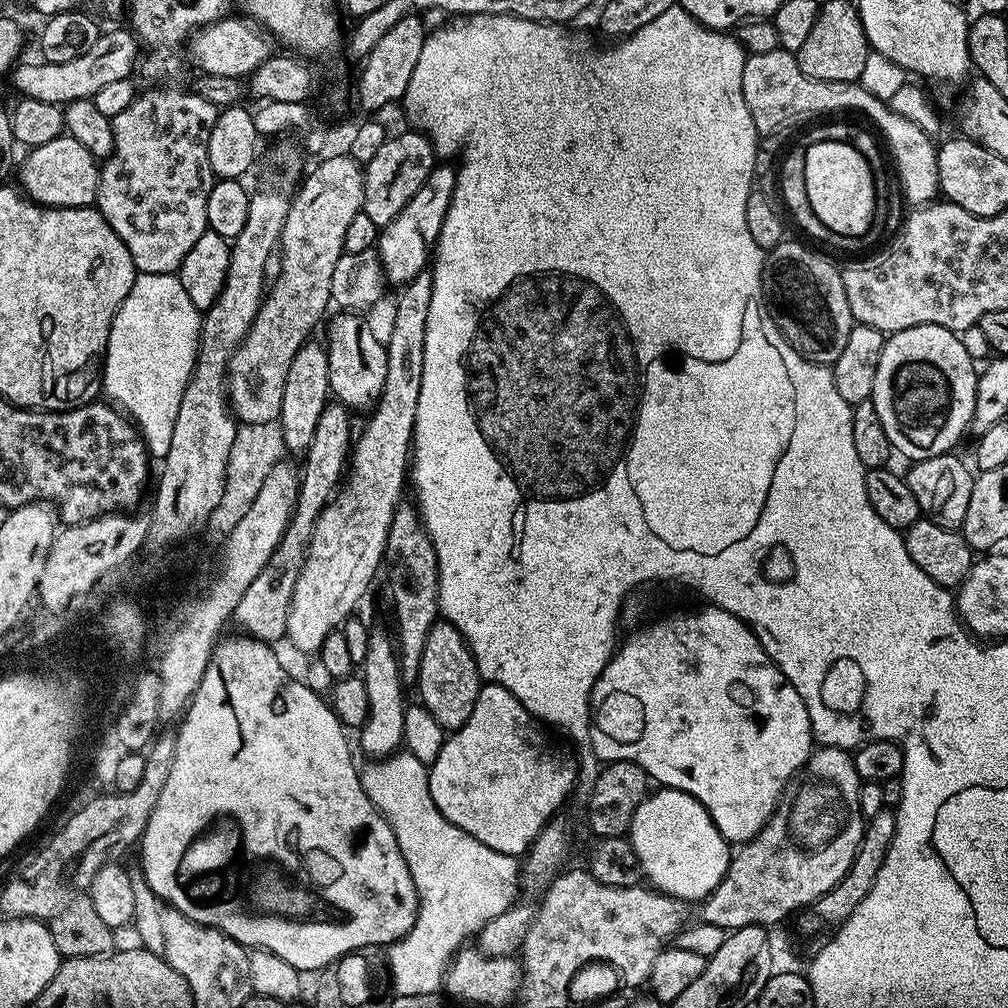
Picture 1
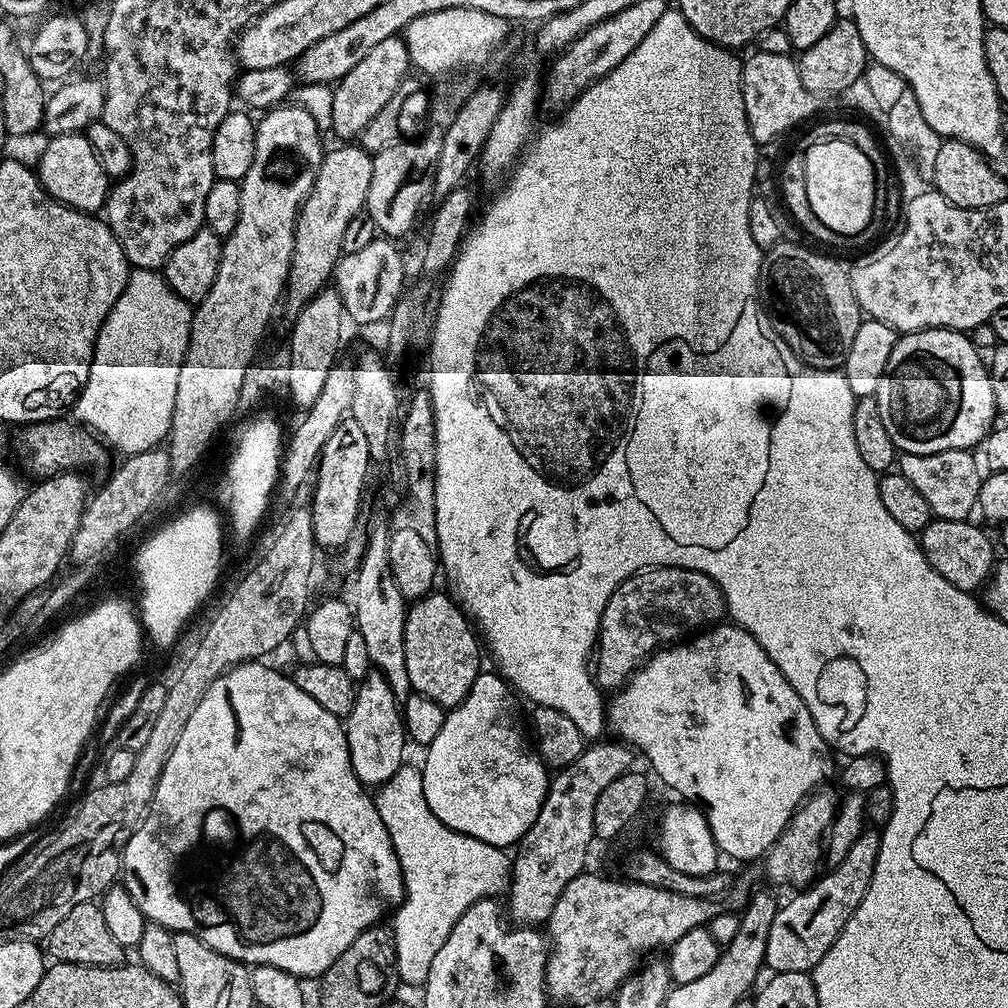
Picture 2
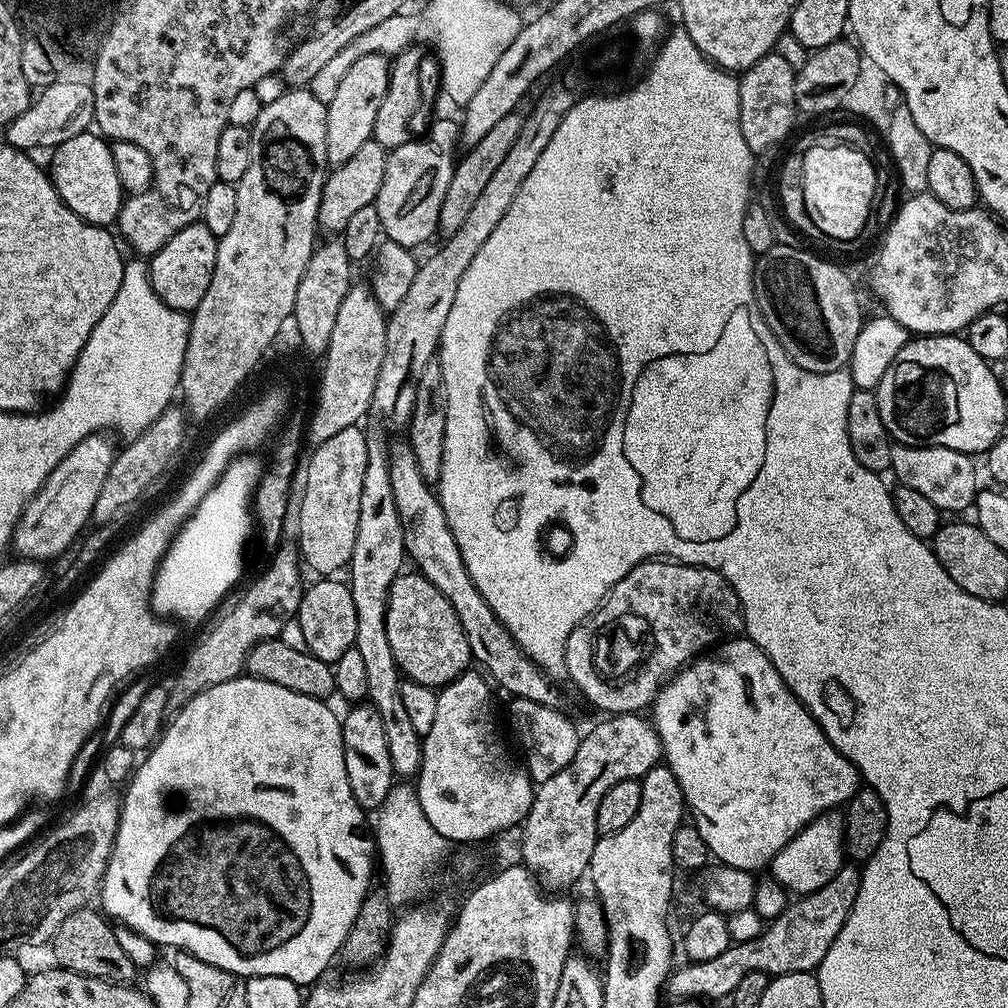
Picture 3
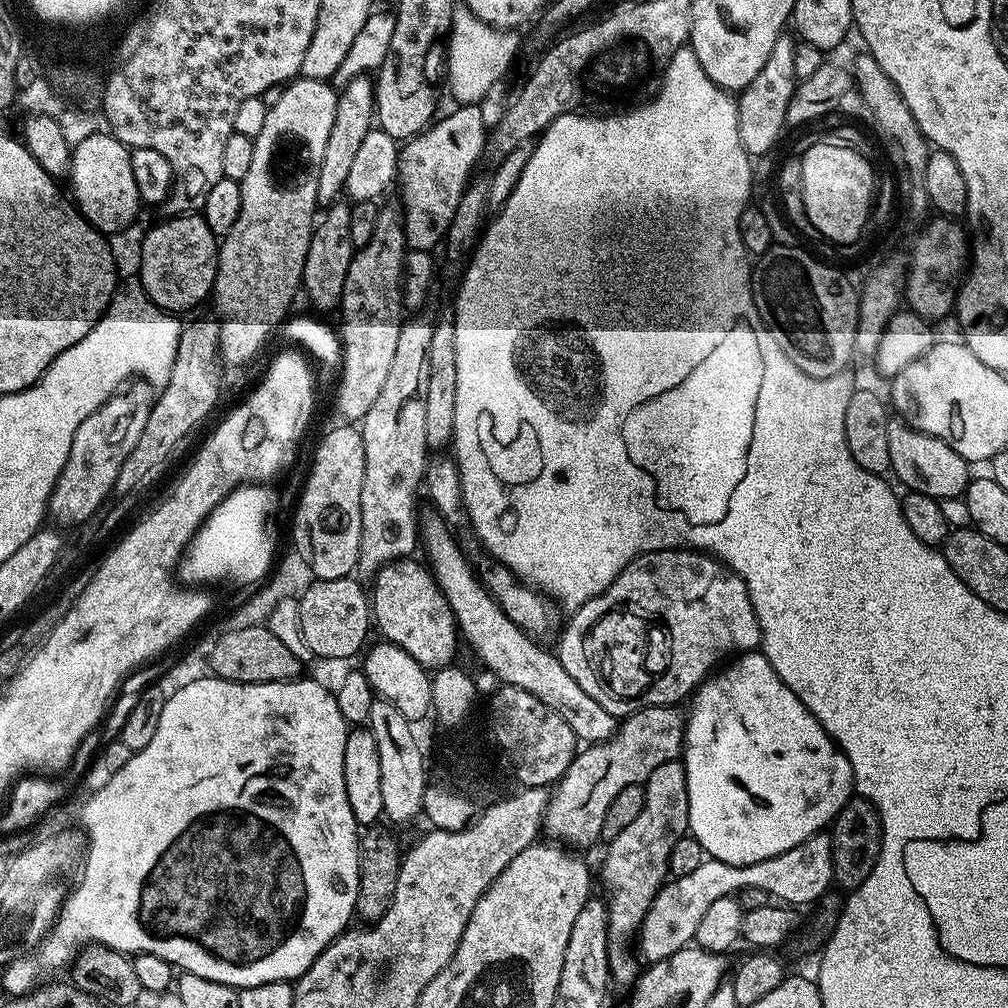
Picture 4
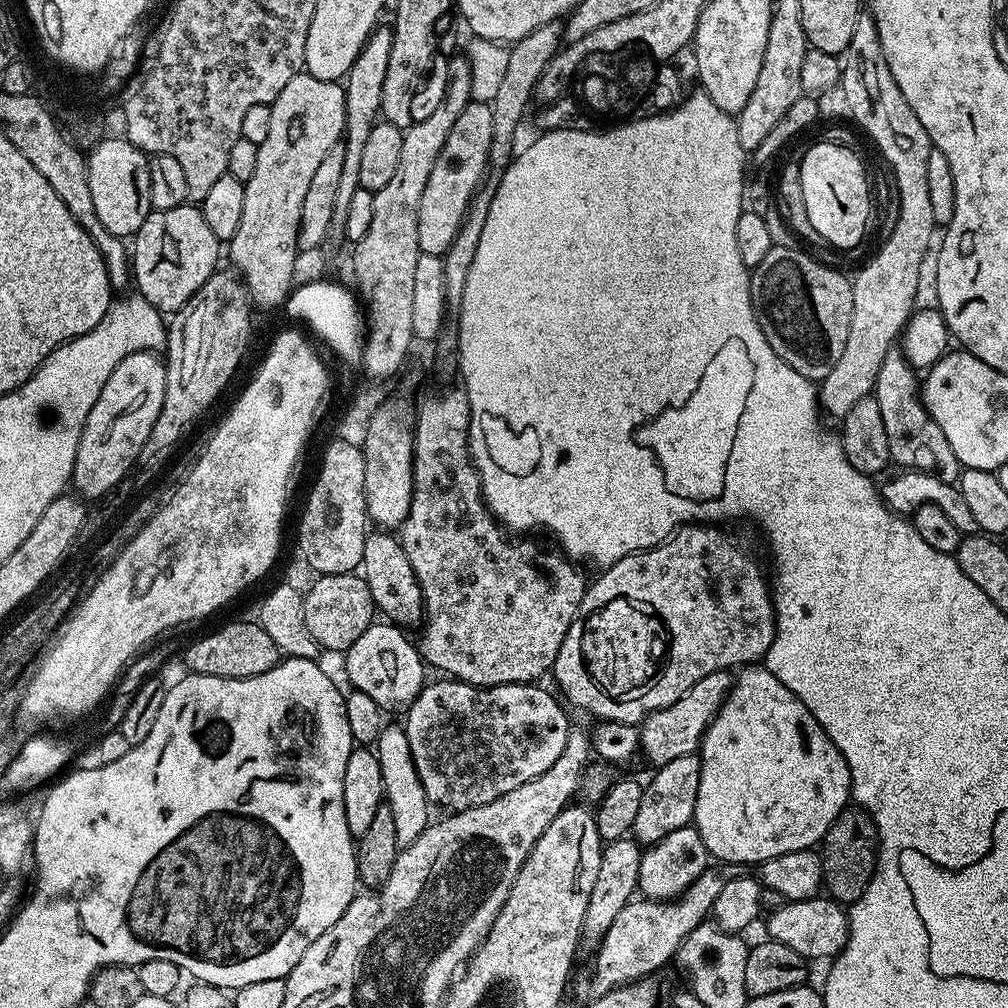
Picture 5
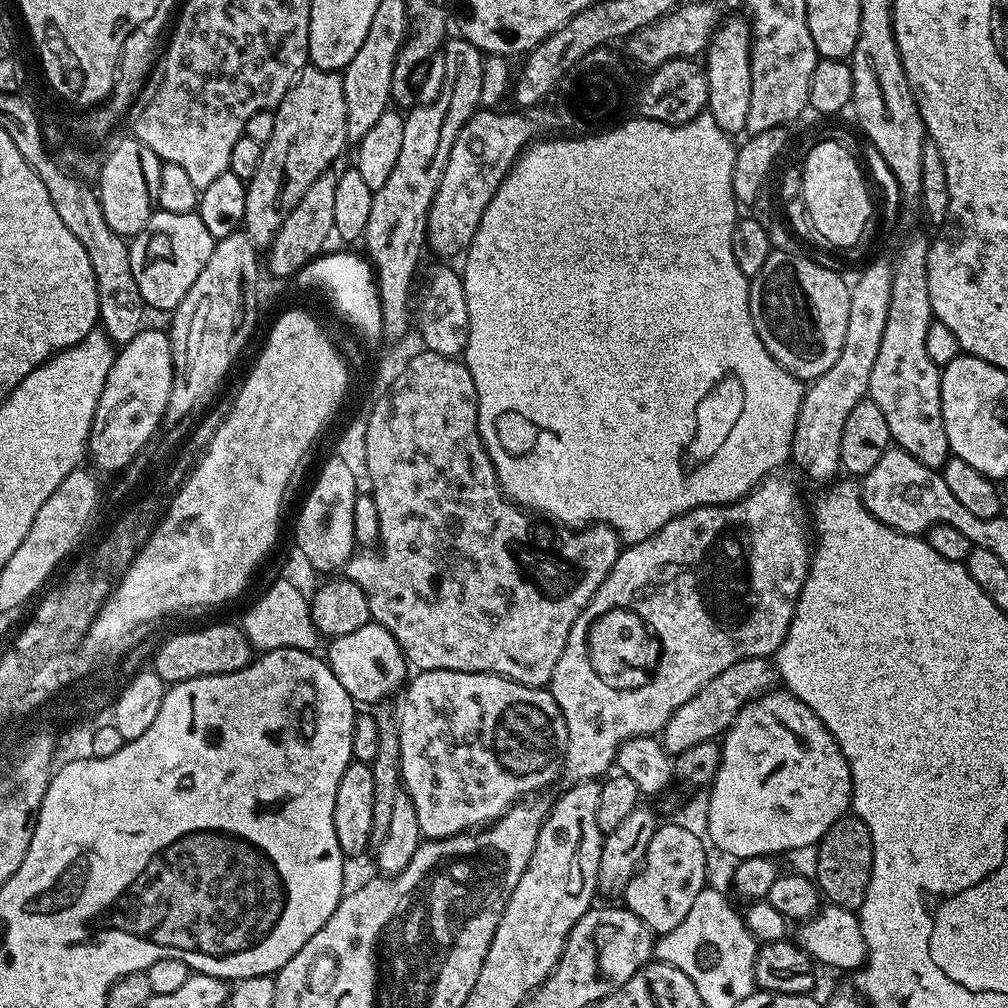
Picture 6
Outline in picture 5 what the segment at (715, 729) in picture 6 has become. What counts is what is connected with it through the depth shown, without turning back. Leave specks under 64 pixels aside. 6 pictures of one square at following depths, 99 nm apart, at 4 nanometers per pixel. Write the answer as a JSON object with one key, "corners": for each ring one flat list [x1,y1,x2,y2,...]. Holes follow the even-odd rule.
{"corners":[[728,670,706,674,706,678,698,678,698,682,694,682,694,686,690,686,690,690,686,690,686,694,678,698,678,702,654,710,644,717,639,725,640,746,643,755,648,755,652,766,665,764,674,758,683,758,685,754,697,754,710,722,716,717,728,691,732,689,733,679,733,673]]}

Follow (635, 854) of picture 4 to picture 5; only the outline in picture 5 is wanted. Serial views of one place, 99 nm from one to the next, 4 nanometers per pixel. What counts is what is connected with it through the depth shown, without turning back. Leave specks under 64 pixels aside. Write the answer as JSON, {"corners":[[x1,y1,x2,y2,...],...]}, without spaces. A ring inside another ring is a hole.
{"corners":[[685,754,683,758,674,758,655,769,652,781,644,784,642,806,634,817,631,835,641,845,657,844,666,834,674,830,687,828,693,823,696,815,698,798,698,778,700,777,700,758,697,754]]}

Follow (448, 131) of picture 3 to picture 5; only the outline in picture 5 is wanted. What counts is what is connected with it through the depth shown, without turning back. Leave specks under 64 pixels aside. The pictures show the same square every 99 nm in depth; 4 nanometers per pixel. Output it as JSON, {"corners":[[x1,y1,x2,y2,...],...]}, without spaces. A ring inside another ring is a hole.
{"corners":[[490,103,468,104,466,110,458,114,458,122,454,122,450,138,446,138,446,146,442,146,438,162,434,162,434,170,430,170,430,178,426,178,426,190,422,190,422,202,418,206,418,246,421,252,443,257,446,250,450,250,450,242,454,242,458,235,472,196,486,175,491,137]]}

